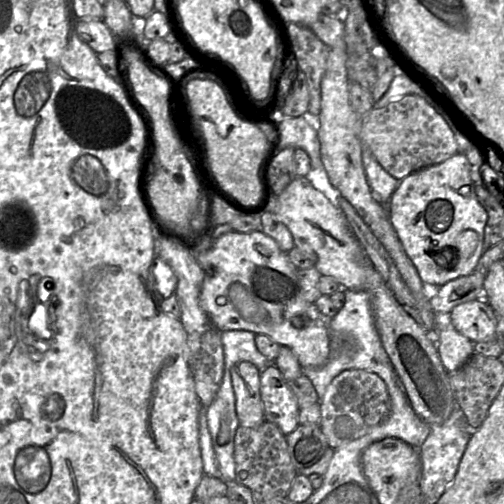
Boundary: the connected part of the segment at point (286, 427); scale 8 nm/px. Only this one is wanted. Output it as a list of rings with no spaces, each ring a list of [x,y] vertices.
[[[273,364],[260,371],[260,397],[265,420],[275,424],[286,436],[299,425],[299,405],[280,370]]]

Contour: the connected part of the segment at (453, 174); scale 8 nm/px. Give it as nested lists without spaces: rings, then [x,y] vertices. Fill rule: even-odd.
[[[456,153],[439,164],[427,166],[403,178],[390,197],[389,219],[405,252],[424,283],[442,286],[448,281],[471,274],[484,253],[484,230],[488,214],[477,199],[475,183],[471,178],[471,165],[464,153]],[[467,230],[472,230],[476,233],[477,244],[472,252],[467,256],[461,256],[459,261],[456,262],[455,250],[458,238]],[[451,249],[453,257],[449,262],[449,267],[442,269],[439,262],[440,257],[444,258],[444,255],[441,252],[450,252]]]

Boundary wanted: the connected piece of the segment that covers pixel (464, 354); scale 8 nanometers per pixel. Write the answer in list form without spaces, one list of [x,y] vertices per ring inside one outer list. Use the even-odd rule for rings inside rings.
[[[437,315],[438,354],[448,372],[455,372],[474,354],[473,342],[448,322],[448,316]]]

